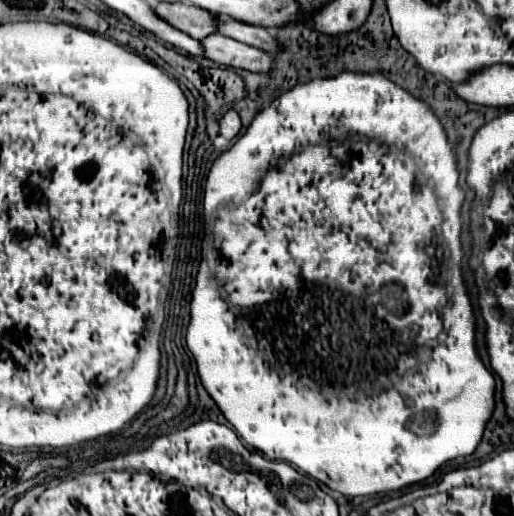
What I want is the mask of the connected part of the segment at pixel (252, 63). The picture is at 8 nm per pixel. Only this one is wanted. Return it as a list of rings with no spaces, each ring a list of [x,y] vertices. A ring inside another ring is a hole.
[[[219,33],[209,35],[207,39],[201,39],[201,47],[203,47],[203,57],[211,59],[215,63],[221,65],[231,65],[235,69],[247,69],[247,71],[269,71],[271,69],[271,55],[243,45],[235,39],[223,37]]]

